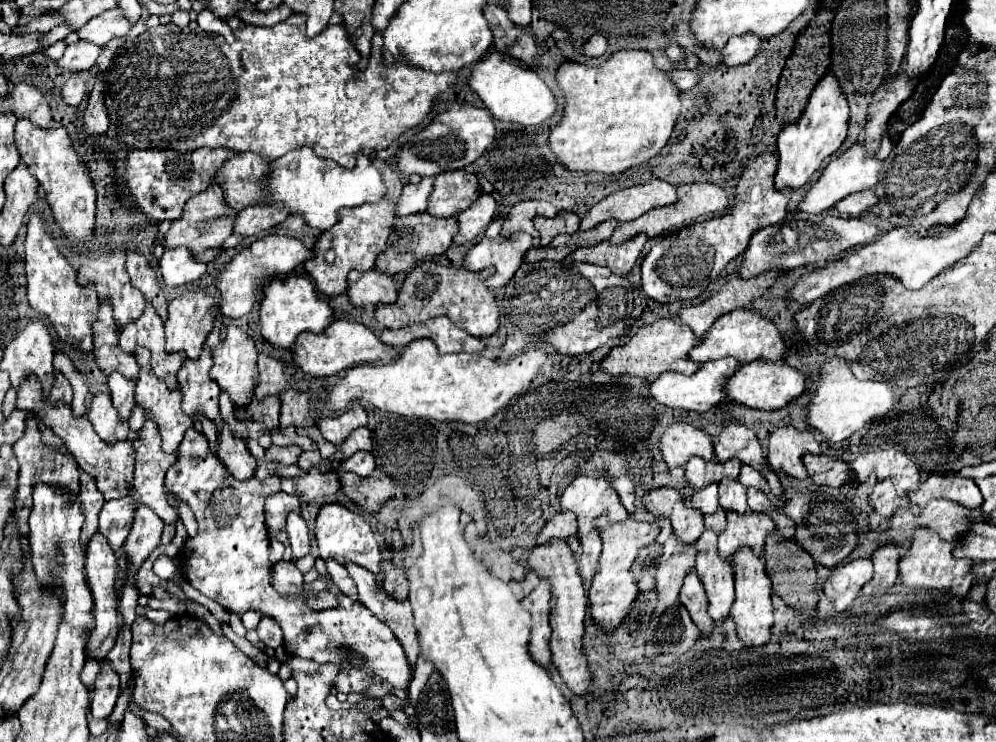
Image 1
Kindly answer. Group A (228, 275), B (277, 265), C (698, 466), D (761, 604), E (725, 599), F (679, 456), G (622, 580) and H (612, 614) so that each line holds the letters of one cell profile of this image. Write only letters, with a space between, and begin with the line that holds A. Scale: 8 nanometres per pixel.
A B
C
D
E
F
G H

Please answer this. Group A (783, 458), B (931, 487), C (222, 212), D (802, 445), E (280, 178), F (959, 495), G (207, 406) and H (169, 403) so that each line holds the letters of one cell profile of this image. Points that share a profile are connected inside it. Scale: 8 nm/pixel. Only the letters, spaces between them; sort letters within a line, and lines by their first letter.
A D
B F
C
E
G
H

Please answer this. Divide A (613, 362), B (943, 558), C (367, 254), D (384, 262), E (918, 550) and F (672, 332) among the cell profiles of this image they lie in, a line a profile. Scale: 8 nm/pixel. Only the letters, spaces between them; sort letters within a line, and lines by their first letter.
A F
B E
C
D

